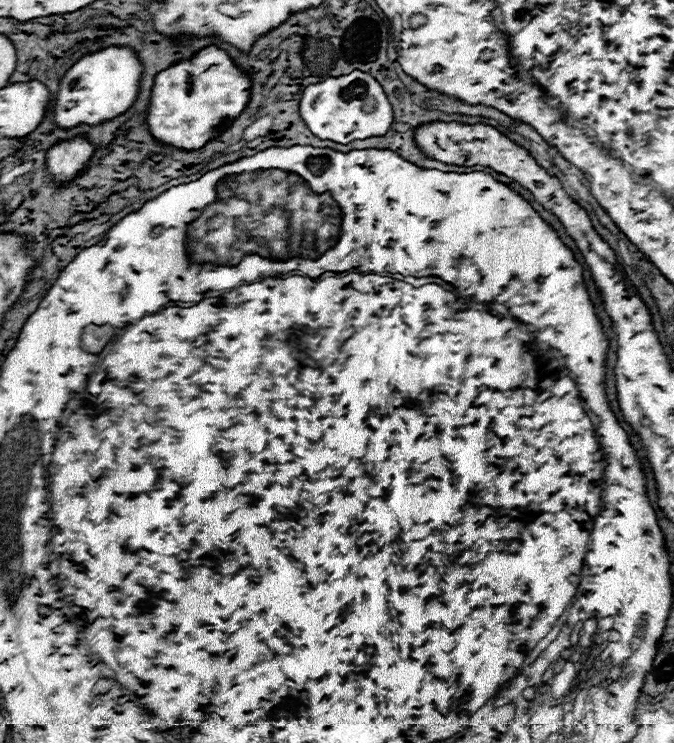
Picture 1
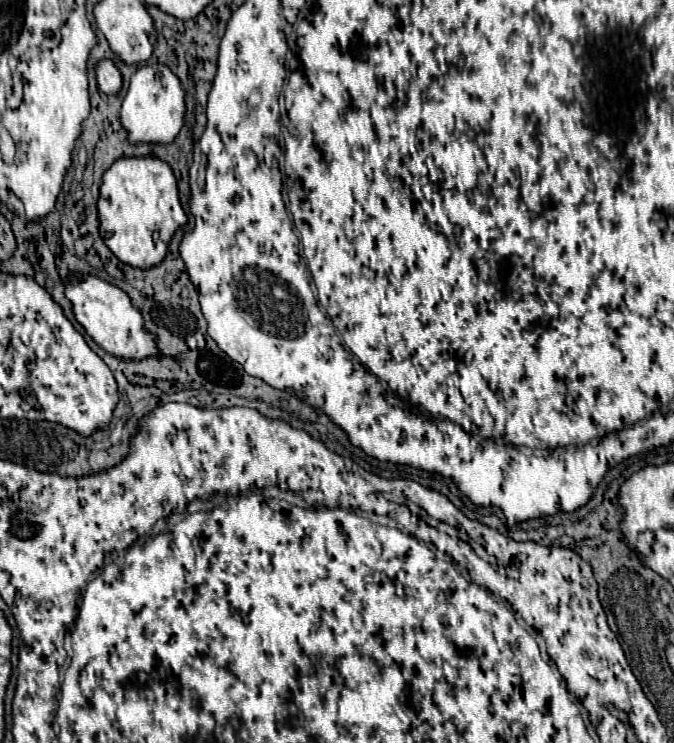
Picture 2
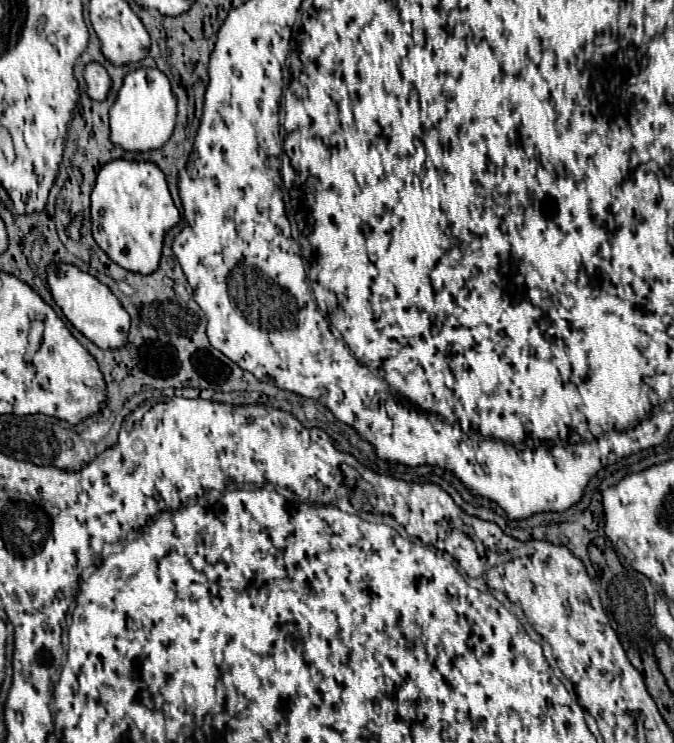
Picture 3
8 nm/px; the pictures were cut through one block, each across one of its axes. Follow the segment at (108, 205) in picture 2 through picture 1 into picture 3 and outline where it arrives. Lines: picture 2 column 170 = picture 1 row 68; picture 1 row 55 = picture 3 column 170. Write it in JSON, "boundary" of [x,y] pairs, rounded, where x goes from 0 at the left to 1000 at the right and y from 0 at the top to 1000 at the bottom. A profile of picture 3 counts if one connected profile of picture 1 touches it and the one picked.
{"boundary":[[[169,215],[145,231],[134,264],[134,299],[142,328],[190,366],[226,369],[234,361],[243,315],[267,296],[246,240],[226,218]]]}

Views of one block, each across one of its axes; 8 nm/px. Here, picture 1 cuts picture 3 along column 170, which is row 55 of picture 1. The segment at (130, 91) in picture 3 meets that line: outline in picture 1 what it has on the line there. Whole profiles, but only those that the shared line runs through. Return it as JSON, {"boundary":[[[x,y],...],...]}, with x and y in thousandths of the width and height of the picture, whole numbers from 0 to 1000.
{"boundary":[[[157,65],[119,78],[89,108],[83,127],[80,164],[86,172],[107,175],[119,167],[142,170],[181,156],[205,129],[211,89],[193,65]]]}

